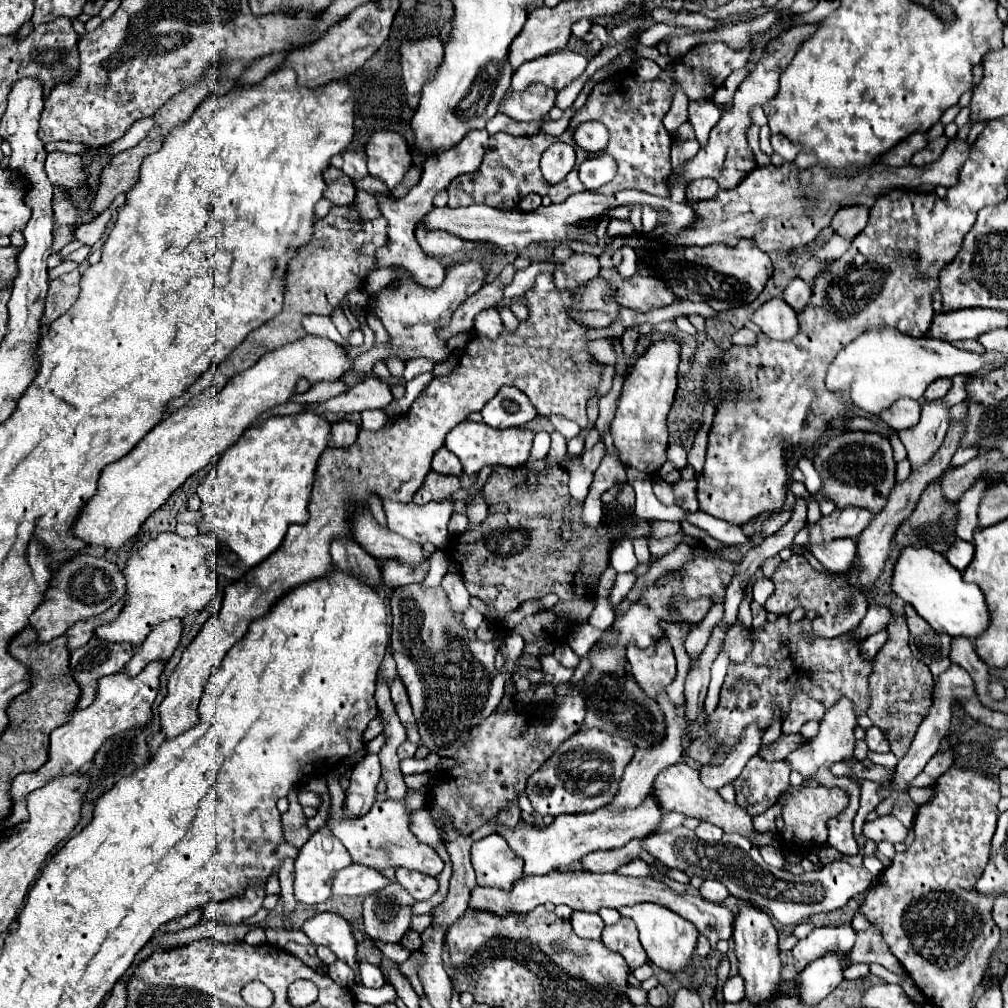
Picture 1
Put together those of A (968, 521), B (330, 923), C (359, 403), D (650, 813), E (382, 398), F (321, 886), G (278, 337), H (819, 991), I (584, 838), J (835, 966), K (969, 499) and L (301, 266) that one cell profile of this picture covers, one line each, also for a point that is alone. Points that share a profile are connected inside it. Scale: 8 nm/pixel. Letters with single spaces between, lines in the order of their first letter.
A K
B
C E
D I
F
G L
H J

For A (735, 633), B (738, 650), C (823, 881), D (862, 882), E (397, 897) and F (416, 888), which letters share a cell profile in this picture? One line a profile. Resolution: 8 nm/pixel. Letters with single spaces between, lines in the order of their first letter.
A B
C D
E
F

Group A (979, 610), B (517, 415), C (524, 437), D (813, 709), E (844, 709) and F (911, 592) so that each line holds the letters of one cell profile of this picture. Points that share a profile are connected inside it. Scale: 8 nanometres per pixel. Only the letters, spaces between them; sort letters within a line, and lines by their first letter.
A F
B
C
D
E

